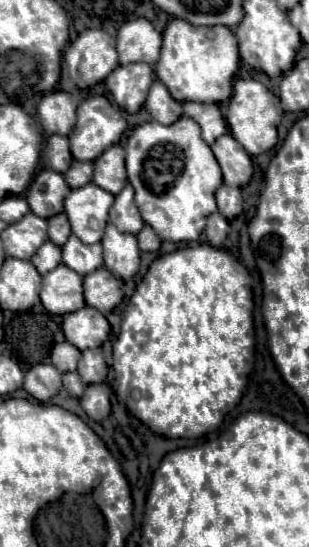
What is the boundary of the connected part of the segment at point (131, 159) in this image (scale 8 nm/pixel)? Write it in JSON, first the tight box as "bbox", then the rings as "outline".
{"bbox":[126,117,222,243],"outline":[[[180,117],[170,127],[154,121],[138,125],[126,143],[126,169],[142,219],[160,239],[180,243],[200,237],[206,217],[216,211],[214,193],[222,185],[222,171],[194,119]]]}

